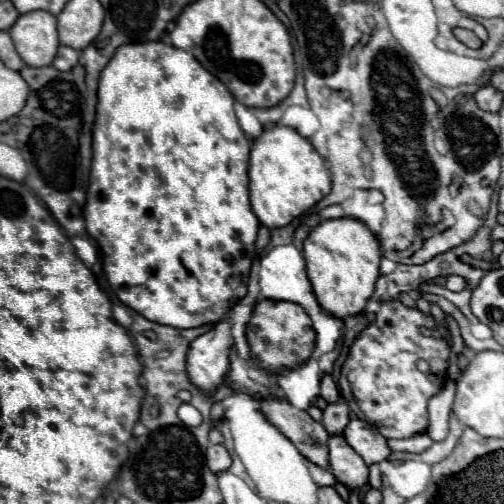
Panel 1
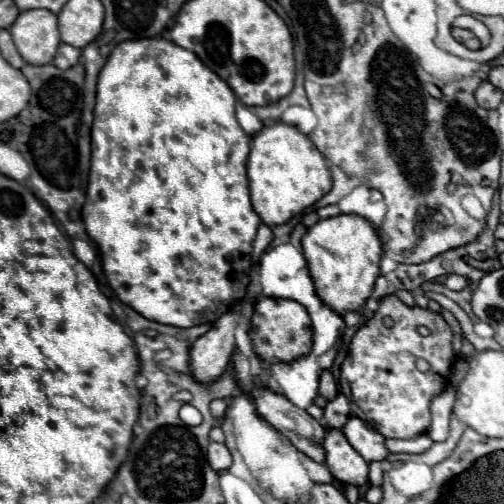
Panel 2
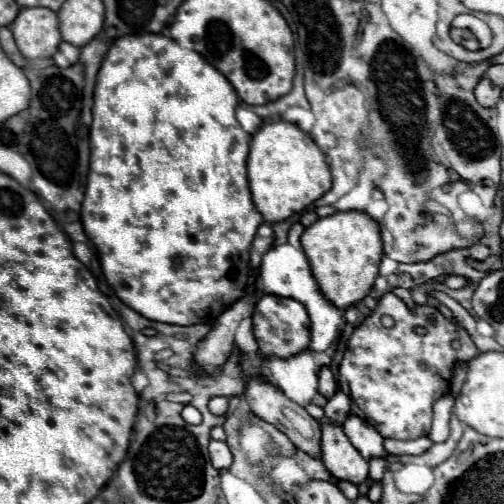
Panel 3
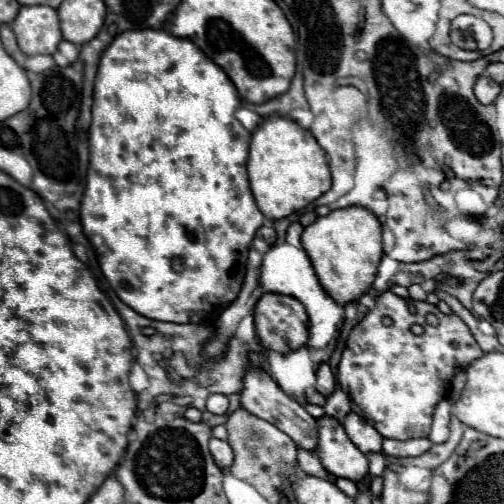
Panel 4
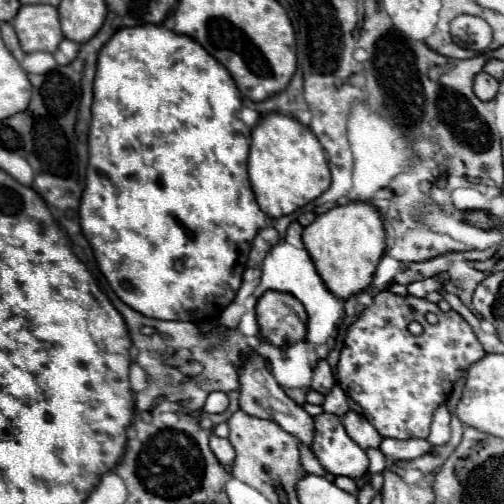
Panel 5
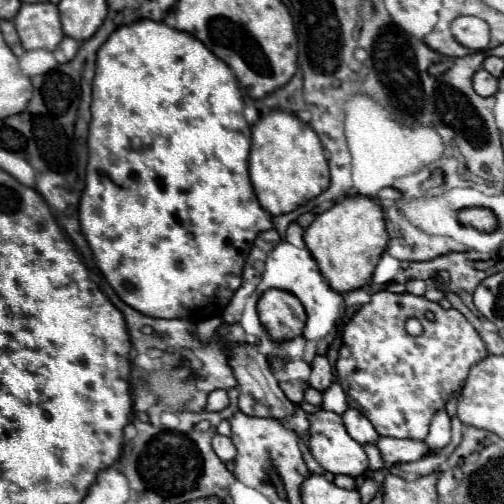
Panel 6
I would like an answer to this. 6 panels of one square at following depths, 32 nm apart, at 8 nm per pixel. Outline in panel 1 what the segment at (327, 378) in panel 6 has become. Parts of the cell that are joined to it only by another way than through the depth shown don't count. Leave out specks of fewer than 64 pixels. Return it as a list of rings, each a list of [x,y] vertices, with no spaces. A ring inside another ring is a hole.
[[[324,376],[322,378],[322,384],[320,384],[320,396],[328,402],[328,404],[334,404],[336,400],[340,400],[340,392],[332,380],[332,376]]]

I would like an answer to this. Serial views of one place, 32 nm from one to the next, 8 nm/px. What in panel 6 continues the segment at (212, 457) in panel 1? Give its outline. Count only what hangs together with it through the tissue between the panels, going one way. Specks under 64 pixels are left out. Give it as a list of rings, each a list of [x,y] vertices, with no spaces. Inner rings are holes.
[[[214,434],[214,438],[212,438],[212,448],[214,448],[216,456],[218,456],[224,464],[232,462],[232,460],[234,460],[234,456],[236,456],[236,448],[234,448],[232,440],[230,440],[230,438],[226,438],[226,436]]]

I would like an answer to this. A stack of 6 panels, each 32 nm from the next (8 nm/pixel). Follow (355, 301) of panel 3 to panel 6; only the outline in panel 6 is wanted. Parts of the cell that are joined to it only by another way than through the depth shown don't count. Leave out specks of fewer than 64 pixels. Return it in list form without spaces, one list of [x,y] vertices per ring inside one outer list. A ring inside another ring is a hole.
[[[344,198],[342,202],[336,202],[330,210],[314,218],[314,222],[304,230],[304,242],[318,262],[318,268],[328,280],[330,288],[344,296],[352,290],[366,286],[372,280],[376,264],[384,254],[388,242],[384,212],[370,198]]]

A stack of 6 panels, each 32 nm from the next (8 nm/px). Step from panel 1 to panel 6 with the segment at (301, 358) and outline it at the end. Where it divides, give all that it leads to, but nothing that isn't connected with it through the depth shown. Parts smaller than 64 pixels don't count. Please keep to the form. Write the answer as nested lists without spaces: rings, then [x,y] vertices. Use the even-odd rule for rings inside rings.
[[[266,290],[258,300],[258,316],[274,342],[284,342],[302,336],[306,312],[300,300],[284,290]]]

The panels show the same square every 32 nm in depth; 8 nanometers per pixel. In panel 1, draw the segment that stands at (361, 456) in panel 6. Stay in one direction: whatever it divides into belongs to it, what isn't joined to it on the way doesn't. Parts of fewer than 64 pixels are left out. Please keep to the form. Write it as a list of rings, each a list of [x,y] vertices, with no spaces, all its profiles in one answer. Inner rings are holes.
[[[332,436],[328,440],[330,448],[330,472],[348,490],[358,490],[368,482],[368,466],[364,460],[348,446],[342,436]]]

